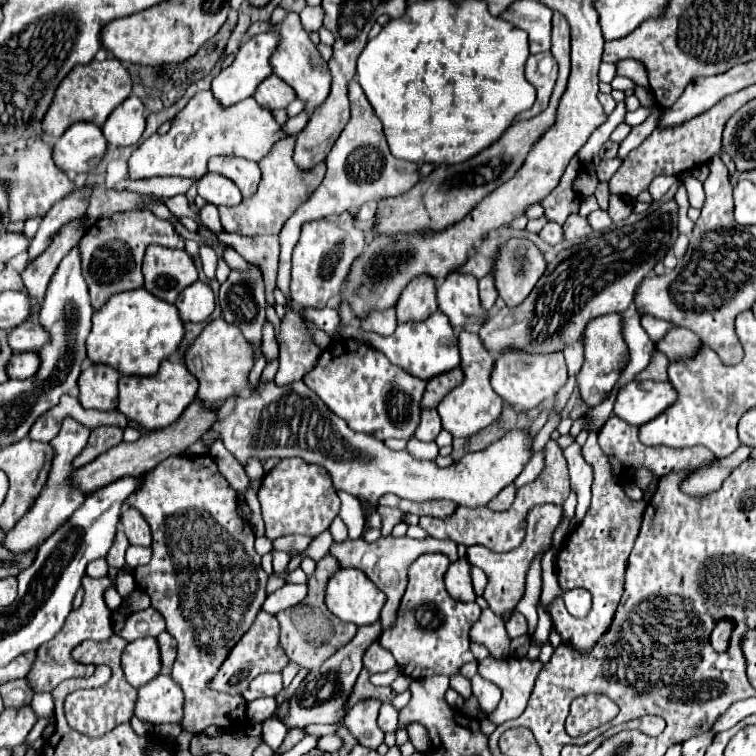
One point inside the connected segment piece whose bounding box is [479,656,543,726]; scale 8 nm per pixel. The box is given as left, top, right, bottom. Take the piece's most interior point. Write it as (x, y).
(516, 677)

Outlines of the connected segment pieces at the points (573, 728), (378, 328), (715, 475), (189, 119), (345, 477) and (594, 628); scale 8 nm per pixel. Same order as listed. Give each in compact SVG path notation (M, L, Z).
M583 694L573 700L565 730L569 736L581 736L605 722L611 722L618 712L619 708L611 698L601 694Z
M395 308L369 312L369 316L365 316L365 320L361 320L361 324L373 324L373 332L377 332L377 334L381 334L381 336L389 336L389 334L393 334L395 328L397 328Z
M741 444L731 456L719 460L715 466L711 468L703 468L695 474L691 474L685 482L683 482L683 492L691 494L691 496L703 496L703 494L709 494L709 492L715 492L719 490L721 482L729 476L729 472L739 466L741 462L745 462L751 454L751 448L747 448L745 444Z
M197 92L189 104L173 118L171 130L165 136L149 136L129 158L129 176L151 178L151 176L181 176L199 180L207 174L207 160L211 156L239 156L245 160L259 162L267 156L275 142L287 138L283 126L275 122L273 114L261 108L255 98L233 104L233 108L217 108L211 92Z
M301 380L291 382L283 388L275 386L275 382L267 382L267 384L259 382L259 386L251 392L251 396L237 398L235 410L229 416L225 416L225 420L215 422L213 428L209 428L209 432L211 432L209 434L211 438L219 438L223 442L223 446L231 448L233 456L241 464L245 464L245 460L251 456L257 456L259 460L265 460L271 456L277 456L277 458L299 456L305 462L319 464L319 466L327 468L327 472L331 474L335 490L349 492L355 498L365 500L373 508L377 506L377 500L389 492L399 496L399 498L413 500L413 502L445 500L447 498L447 500L457 502L459 506L469 506L469 508L485 506L491 498L495 498L507 484L511 484L523 472L525 464L533 456L533 436L529 434L529 430L509 430L503 438L499 438L497 442L493 442L485 450L469 452L461 460L453 462L451 466L439 468L431 460L417 460L407 450L391 450L385 446L385 442L377 440L371 434L353 432L341 418L337 418L333 412L329 412L329 408L325 408L325 404Z
M597 432L589 434L583 446L583 456L593 468L593 500L583 522L569 532L565 546L559 550L555 570L557 570L561 592L567 592L573 588L585 588L587 592L591 592L593 606L585 618L573 618L565 608L563 596L557 596L549 604L549 614L553 616L553 626L559 632L561 642L581 654L587 654L599 642L599 638L607 632L615 616L615 610L619 606L619 600L623 594L625 564L637 538L641 505L647 505L647 503L643 499L632 501L626 498L621 484L613 478L613 468L607 456L599 448Z

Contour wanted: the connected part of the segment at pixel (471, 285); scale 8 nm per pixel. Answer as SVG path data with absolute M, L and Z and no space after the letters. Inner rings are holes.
M451 272L437 286L437 304L443 314L451 320L453 328L471 328L481 326L485 322L485 314L481 312L477 278L471 274Z

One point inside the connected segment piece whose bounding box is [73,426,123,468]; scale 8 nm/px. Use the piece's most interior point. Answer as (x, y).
(102, 439)

